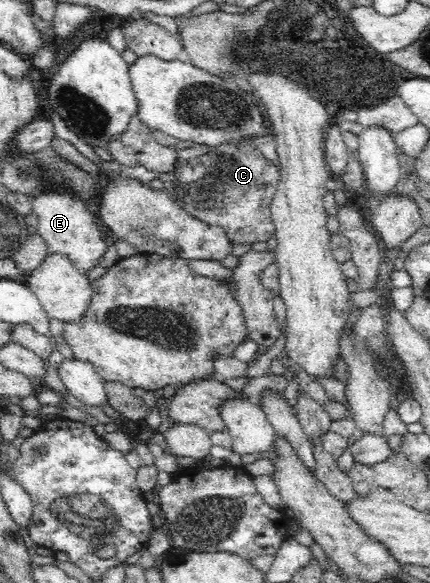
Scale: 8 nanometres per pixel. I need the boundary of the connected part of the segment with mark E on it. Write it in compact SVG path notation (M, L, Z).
M38 192L38 195L28 197L31 200L33 213L39 217L37 235L47 243L50 253L67 255L73 266L87 274L89 269L98 264L105 254L107 245L95 224L95 217L89 212L83 199L71 192Z

